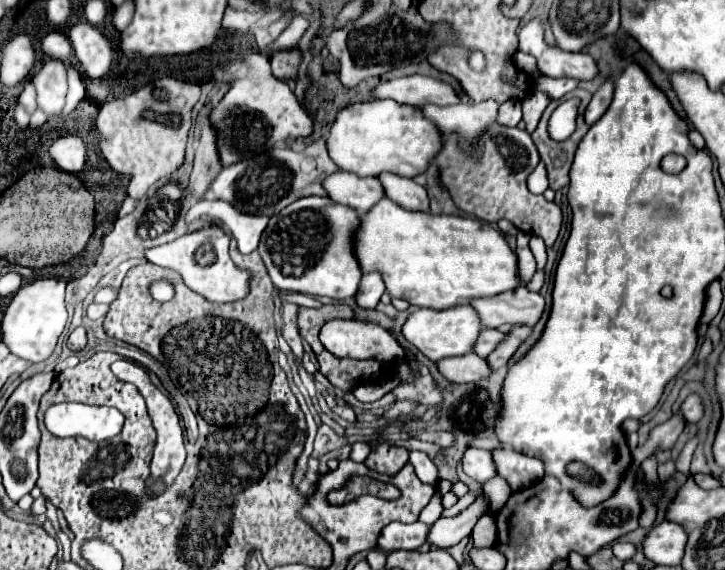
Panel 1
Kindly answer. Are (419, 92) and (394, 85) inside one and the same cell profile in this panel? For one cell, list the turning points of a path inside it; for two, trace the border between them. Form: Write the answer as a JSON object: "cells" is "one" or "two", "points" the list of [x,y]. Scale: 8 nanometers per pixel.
{"cells":"one","points":[[410,82]]}

